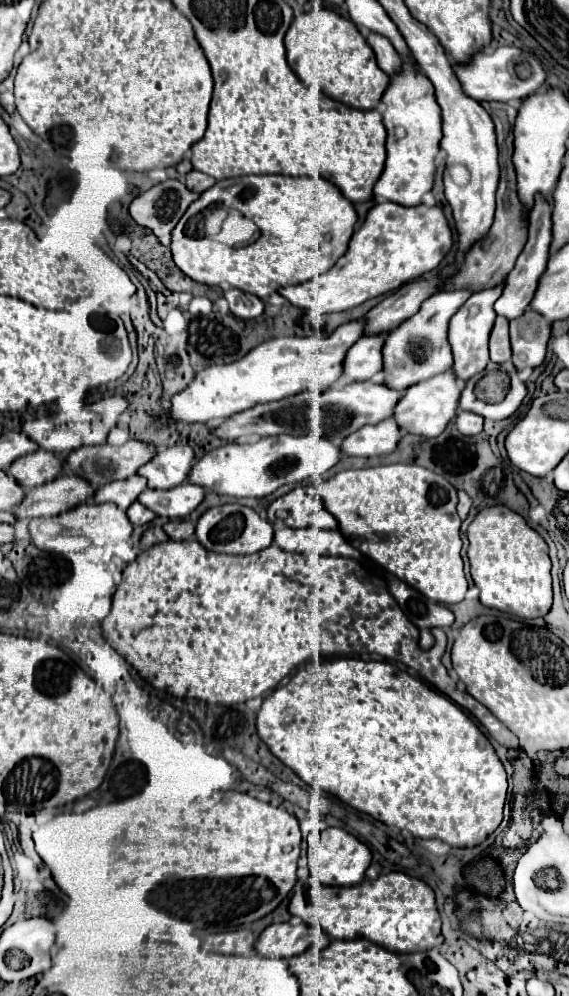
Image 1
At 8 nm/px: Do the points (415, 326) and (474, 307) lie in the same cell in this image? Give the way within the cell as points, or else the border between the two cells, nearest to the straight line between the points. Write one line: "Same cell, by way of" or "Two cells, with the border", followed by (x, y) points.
Two cells, with the border (451, 370), (454, 360), (451, 345), (447, 338), (449, 324), (451, 318), (472, 296), (473, 292)

